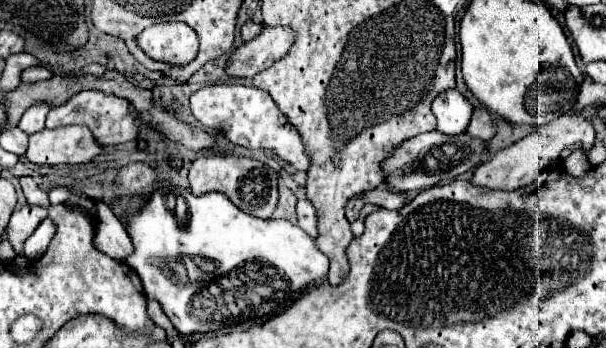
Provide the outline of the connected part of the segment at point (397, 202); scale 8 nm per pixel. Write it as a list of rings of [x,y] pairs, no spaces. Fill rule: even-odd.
[[[377,187],[369,193],[361,193],[357,197],[363,197],[367,203],[375,203],[379,207],[385,207],[385,209],[401,209],[405,203],[407,203],[407,197],[399,191],[391,191],[389,187]]]

